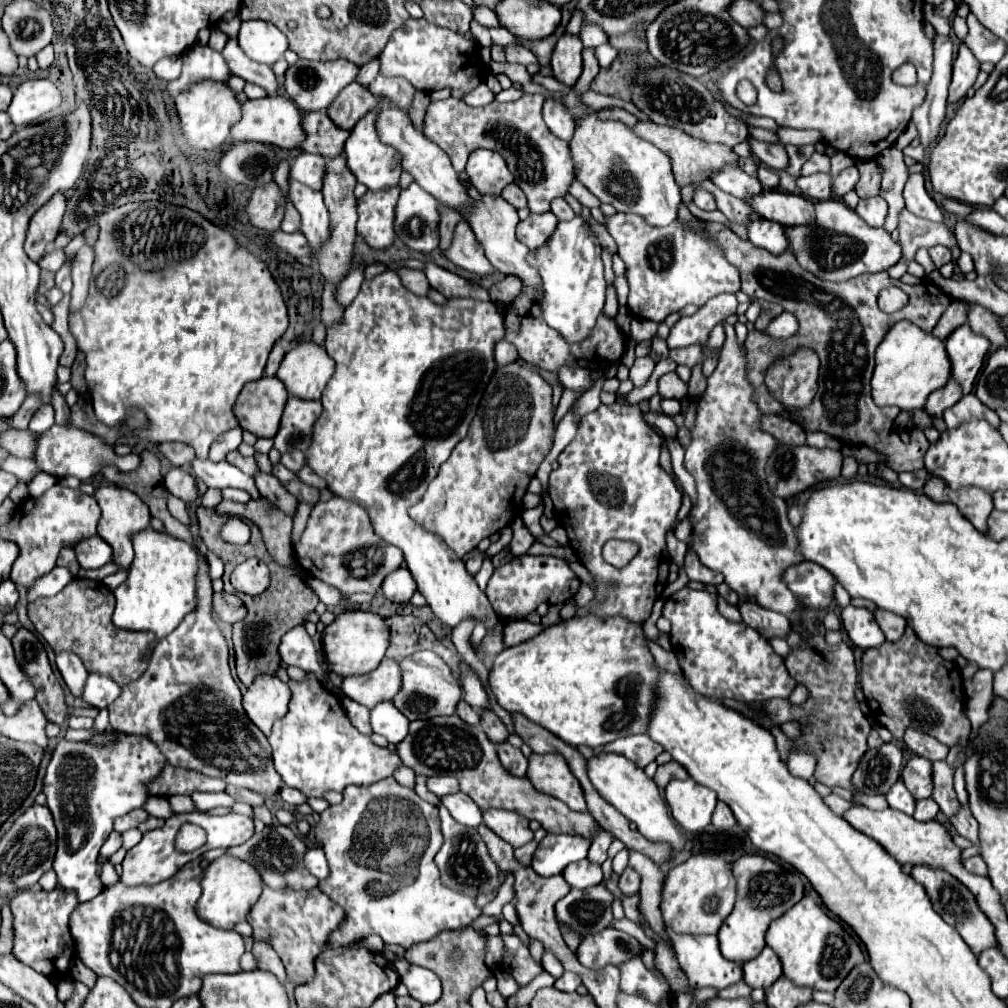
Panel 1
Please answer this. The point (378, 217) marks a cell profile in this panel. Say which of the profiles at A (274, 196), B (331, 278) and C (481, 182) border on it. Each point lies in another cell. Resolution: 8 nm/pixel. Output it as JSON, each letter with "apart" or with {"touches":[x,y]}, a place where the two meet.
{"A":"apart","B":{"touches":[357,215]},"C":"apart"}

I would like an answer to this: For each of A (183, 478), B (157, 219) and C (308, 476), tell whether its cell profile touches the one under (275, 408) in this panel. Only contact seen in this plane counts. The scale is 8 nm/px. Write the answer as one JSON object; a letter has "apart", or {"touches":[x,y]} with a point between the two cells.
{"A":"apart","B":{"touches":[237,398]},"C":"apart"}

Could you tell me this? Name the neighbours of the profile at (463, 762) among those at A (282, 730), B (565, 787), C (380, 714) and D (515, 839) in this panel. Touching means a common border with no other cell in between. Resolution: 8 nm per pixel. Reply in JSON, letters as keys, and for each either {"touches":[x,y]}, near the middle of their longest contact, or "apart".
{"A":{"touches":[399,757]},"B":{"touches":[553,797]},"C":{"touches":[406,735]},"D":{"touches":[508,810]}}

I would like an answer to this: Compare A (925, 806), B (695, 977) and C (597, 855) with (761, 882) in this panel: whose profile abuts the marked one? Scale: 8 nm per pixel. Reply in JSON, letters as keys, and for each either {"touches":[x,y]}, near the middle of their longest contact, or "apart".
{"A":"apart","B":{"touches":[723,956]},"C":"apart"}

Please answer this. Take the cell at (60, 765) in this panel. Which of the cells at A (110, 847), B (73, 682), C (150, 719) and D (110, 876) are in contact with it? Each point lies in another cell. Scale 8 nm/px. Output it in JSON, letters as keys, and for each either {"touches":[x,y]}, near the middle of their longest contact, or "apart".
{"A":{"touches":[102,845]},"B":"apart","C":{"touches":[149,739]},"D":{"touches":[99,875]}}

